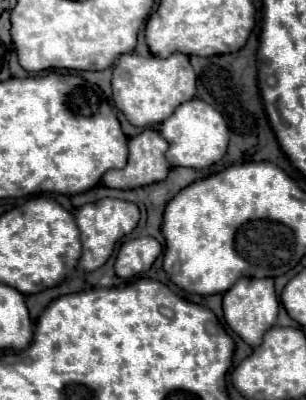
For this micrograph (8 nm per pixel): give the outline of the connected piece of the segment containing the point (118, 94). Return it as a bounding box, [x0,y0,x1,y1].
[113,52,195,128]

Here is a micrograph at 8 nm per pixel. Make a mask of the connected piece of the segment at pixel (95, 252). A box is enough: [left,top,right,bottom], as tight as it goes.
[75,198,139,272]

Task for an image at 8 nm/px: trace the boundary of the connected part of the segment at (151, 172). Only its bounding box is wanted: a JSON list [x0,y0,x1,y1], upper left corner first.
[103,128,169,190]

